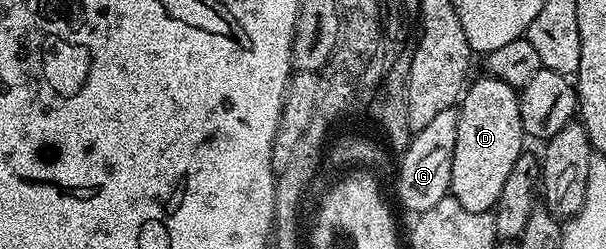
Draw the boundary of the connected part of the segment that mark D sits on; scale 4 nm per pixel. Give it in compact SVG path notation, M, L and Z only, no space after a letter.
M482 77L470 84L461 96L458 104L459 120L457 121L457 145L453 145L453 161L451 162L450 198L461 201L463 211L491 211L501 197L501 189L505 189L505 181L509 178L509 169L517 161L519 155L524 154L525 134L521 123L521 109L519 108L520 92L505 81Z

